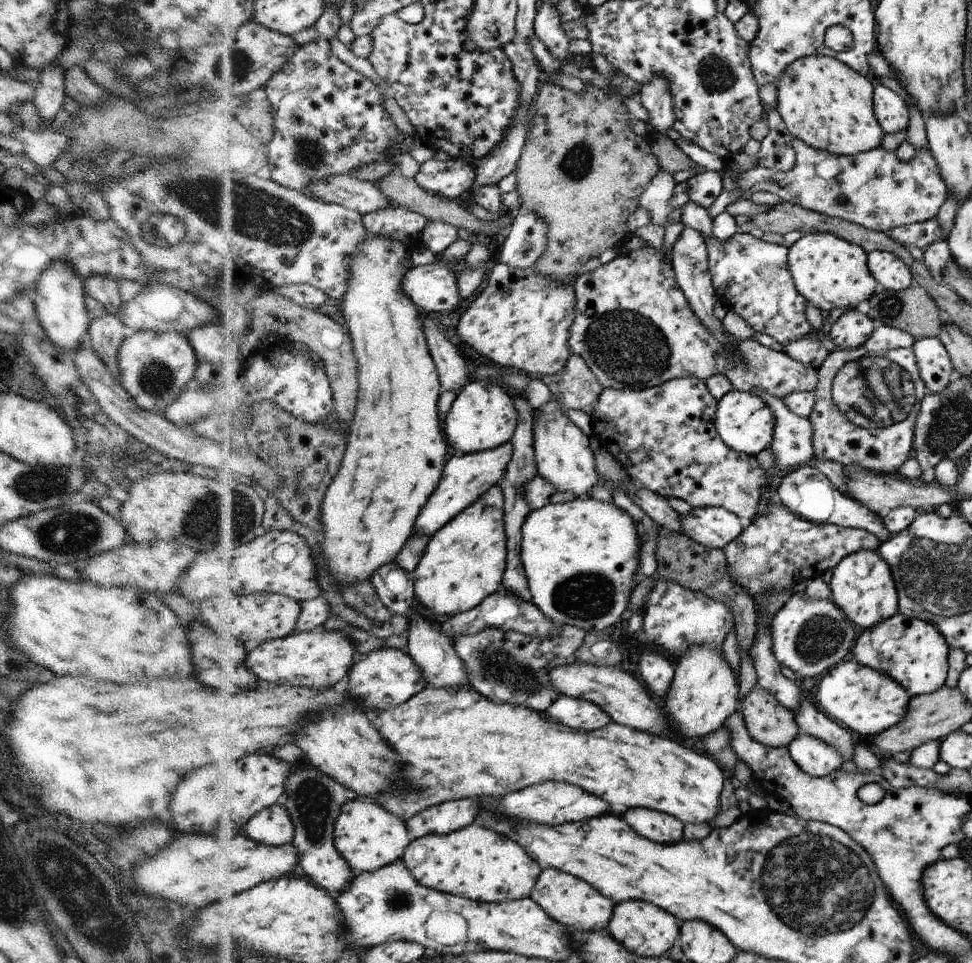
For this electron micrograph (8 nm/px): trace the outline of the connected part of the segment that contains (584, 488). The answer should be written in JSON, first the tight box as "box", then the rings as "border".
{"box":[533,397,598,498],"border":[[[556,397],[536,409],[533,421],[533,447],[538,475],[549,480],[557,491],[574,492],[586,498],[598,484],[598,474],[594,470],[594,456],[590,450],[588,436],[564,414],[564,406]]]}

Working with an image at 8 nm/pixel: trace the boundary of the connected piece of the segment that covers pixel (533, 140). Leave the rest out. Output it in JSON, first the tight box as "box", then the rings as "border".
{"box":[514,69,661,284],"border":[[[620,69],[606,78],[617,95],[594,85],[586,85],[581,93],[577,93],[543,79],[532,100],[525,145],[514,170],[517,174],[516,191],[523,200],[519,210],[537,212],[549,228],[547,249],[531,270],[566,283],[574,284],[580,266],[589,258],[600,256],[606,248],[616,248],[618,240],[624,238],[629,229],[628,216],[632,216],[640,206],[641,194],[661,172],[657,155],[653,153],[652,138],[643,137],[633,129],[632,116],[621,99],[638,98],[642,84],[624,75]]]}

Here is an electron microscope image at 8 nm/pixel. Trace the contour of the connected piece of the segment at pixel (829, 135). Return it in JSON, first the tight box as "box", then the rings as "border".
{"box":[776,55,885,156],"border":[[[810,55],[794,61],[780,76],[776,106],[788,132],[815,149],[854,156],[881,146],[885,132],[872,112],[872,84],[837,58]]]}

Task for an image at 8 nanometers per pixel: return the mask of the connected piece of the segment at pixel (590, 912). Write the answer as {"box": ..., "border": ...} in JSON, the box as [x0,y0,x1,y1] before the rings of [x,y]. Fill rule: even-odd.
{"box":[530,868,614,931],"border":[[[553,868],[542,869],[537,878],[536,888],[530,893],[534,899],[546,912],[558,922],[561,922],[569,930],[599,931],[606,929],[613,918],[614,904],[612,899],[598,891],[585,879],[576,878],[573,874],[568,874]]]}

